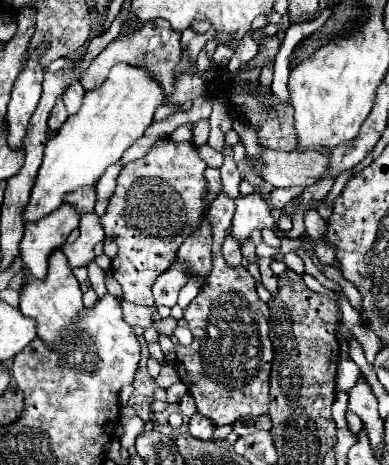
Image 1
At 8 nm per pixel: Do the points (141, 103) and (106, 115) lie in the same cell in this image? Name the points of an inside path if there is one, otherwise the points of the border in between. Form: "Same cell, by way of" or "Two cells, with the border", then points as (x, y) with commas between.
Same cell, by way of (124, 111)

